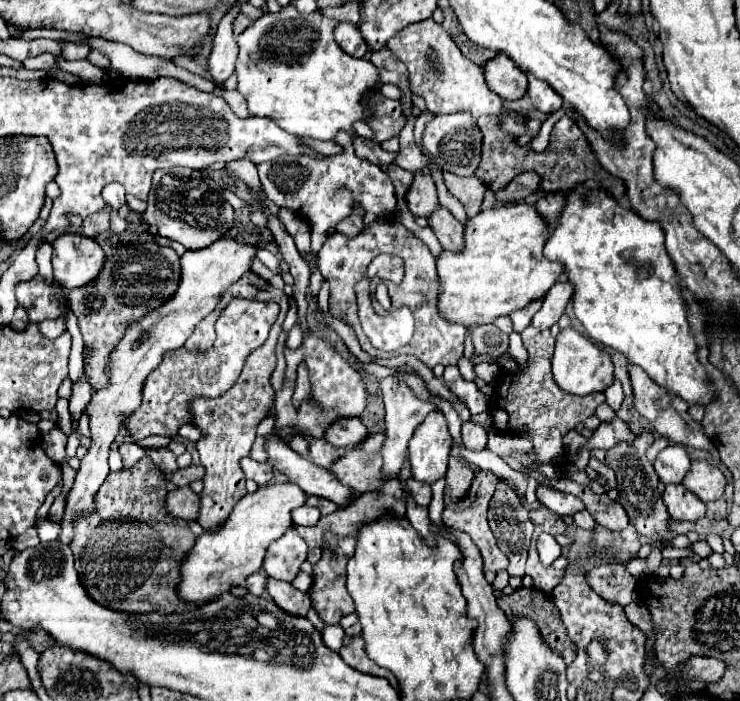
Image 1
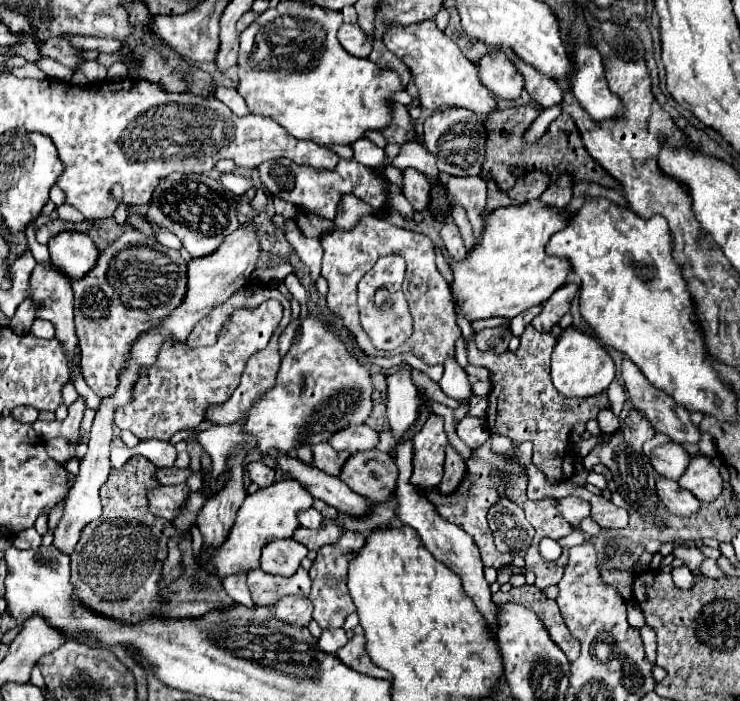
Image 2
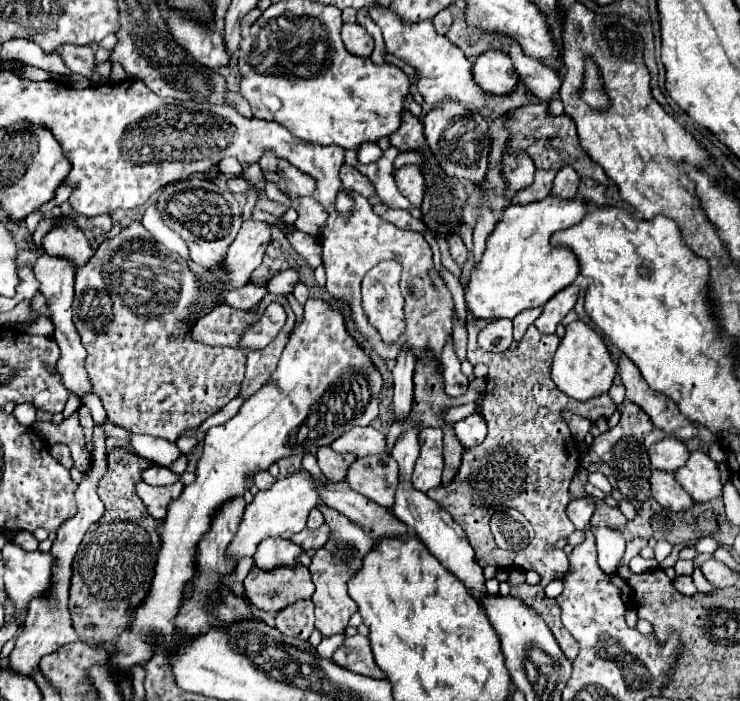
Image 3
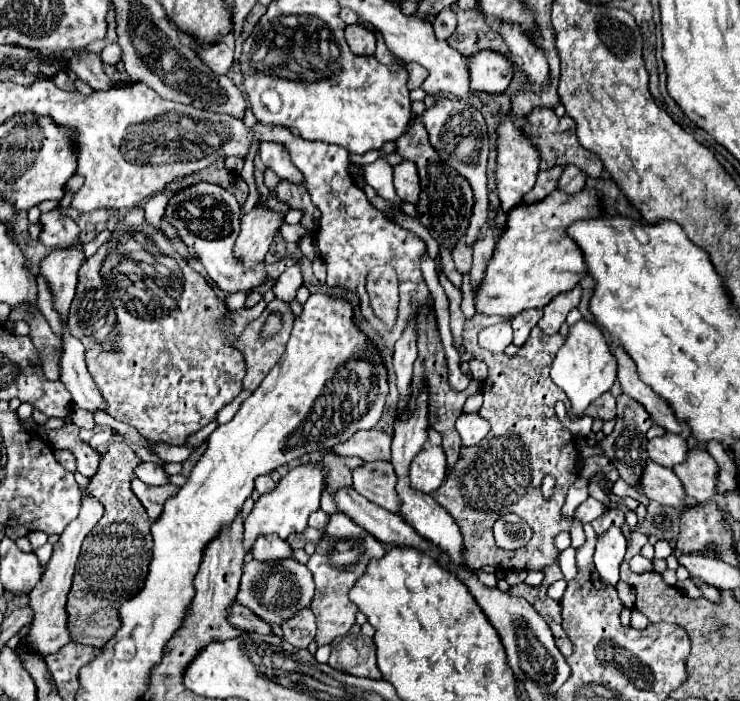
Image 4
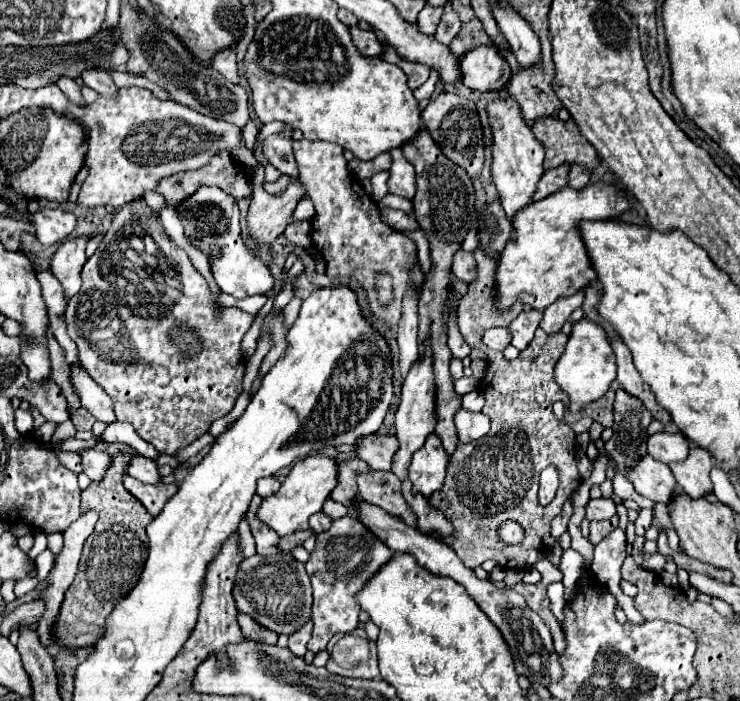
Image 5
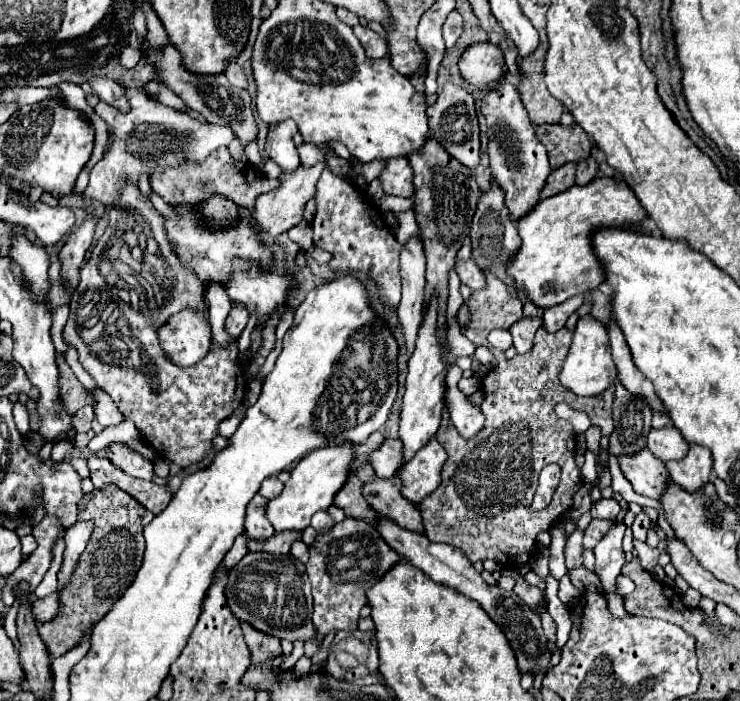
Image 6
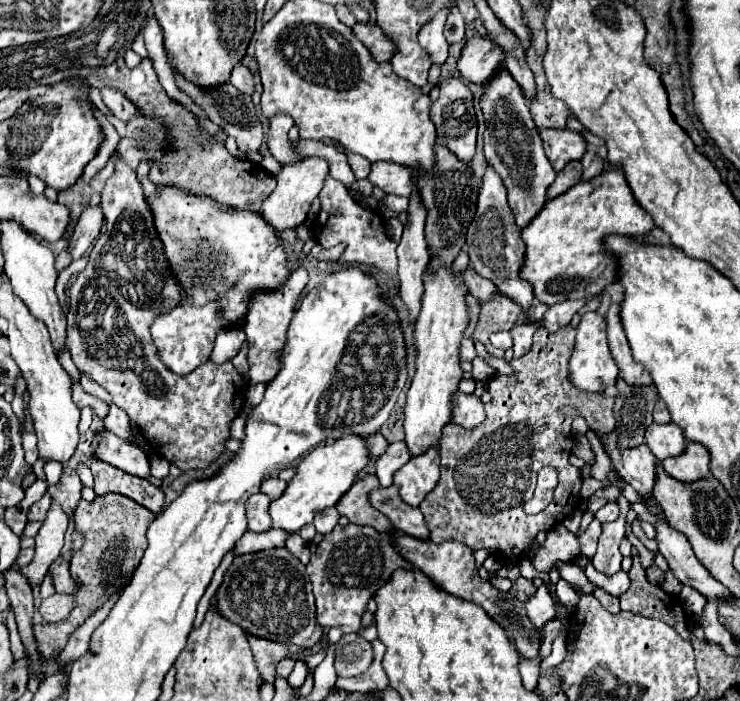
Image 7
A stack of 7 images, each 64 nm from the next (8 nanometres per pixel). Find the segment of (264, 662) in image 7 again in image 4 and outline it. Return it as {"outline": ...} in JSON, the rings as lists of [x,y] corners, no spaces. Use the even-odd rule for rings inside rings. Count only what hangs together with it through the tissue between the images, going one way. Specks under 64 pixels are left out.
{"outline":[[[232,602],[228,606],[228,620],[236,626],[236,628],[242,628],[242,630],[256,630],[260,634],[268,634],[270,632],[270,626],[264,624],[262,618],[258,618],[250,608],[244,608],[240,602]]]}

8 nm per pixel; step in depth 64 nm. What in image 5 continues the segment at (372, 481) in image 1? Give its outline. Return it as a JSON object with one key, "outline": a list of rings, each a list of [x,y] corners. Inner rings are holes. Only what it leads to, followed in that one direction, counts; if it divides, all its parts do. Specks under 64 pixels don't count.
{"outline":[[[370,470],[366,474],[358,474],[358,496],[370,504],[380,506],[392,516],[402,518],[408,526],[414,526],[414,516],[408,512],[408,504],[400,492],[400,480],[394,472]],[[376,478],[390,478],[390,480],[376,480]]]}

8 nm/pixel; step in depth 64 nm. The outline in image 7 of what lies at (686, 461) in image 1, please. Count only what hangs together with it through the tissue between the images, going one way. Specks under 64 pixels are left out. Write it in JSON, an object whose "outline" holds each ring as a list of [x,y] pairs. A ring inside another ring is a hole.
{"outline":[[[652,424],[646,432],[646,444],[652,454],[662,462],[664,458],[676,458],[686,450],[686,440],[676,424]]]}

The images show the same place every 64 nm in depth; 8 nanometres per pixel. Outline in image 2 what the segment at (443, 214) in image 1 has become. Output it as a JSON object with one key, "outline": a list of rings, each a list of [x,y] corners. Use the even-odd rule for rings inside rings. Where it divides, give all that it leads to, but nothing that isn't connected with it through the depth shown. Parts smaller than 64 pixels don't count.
{"outline":[[[444,218],[442,220],[442,228],[440,228],[440,238],[448,250],[448,254],[456,260],[462,260],[466,256],[466,246],[464,246],[464,240],[458,232],[458,226],[454,224],[452,218]]]}

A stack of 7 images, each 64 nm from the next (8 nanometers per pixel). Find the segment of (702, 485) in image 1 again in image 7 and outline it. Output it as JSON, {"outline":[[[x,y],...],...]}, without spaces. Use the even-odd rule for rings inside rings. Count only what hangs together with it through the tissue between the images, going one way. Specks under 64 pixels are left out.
{"outline":[[[686,444],[686,452],[682,456],[668,458],[662,462],[662,466],[672,478],[692,484],[710,474],[710,456],[704,446]]]}

